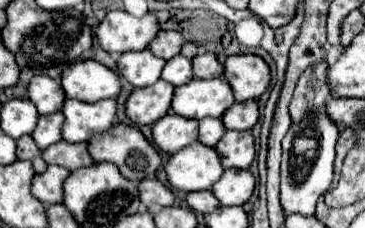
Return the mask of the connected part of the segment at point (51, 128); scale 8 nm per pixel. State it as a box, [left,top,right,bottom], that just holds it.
[31,112,65,148]

